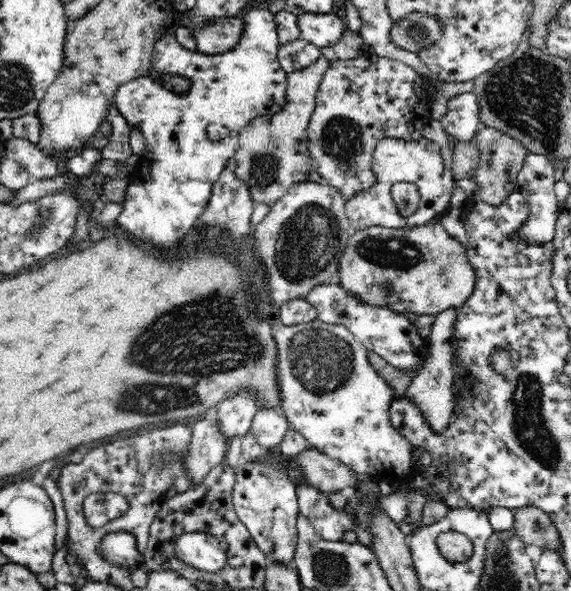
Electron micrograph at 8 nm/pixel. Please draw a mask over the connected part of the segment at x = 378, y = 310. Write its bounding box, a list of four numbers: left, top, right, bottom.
[305,282,431,376]

